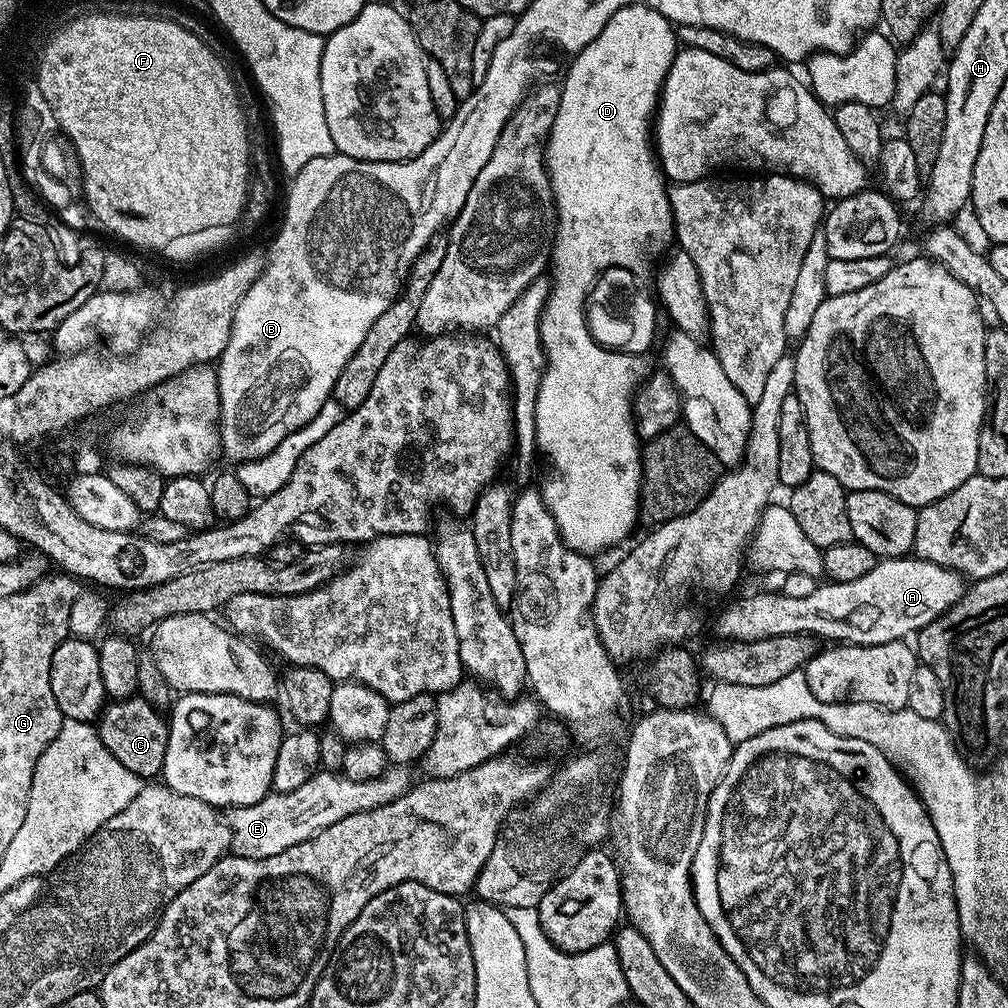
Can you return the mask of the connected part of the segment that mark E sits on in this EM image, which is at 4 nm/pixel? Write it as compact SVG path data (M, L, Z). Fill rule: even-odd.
M389 766L378 778L356 782L340 772L317 770L310 779L302 782L302 786L298 786L298 790L273 791L254 802L254 806L231 809L226 816L228 825L232 827L231 851L246 858L270 858L270 854L282 854L282 850L306 842L311 836L326 830L326 826L334 826L334 822L342 822L342 818L348 818L350 814L394 802L394 798L408 791L414 783L414 777L408 772L411 771L404 766Z

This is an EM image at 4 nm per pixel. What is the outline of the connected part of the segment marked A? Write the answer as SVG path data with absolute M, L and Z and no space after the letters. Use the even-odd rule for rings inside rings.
M912 554L880 558L870 574L862 574L854 582L817 583L814 594L806 594L806 598L790 598L782 590L744 596L721 610L716 632L724 642L811 634L828 640L824 642L885 644L919 632L958 603L965 591L965 577L953 568L943 568Z

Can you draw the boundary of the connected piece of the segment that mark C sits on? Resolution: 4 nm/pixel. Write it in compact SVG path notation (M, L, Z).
M140 695L127 700L113 700L98 717L100 740L126 770L141 778L156 778L164 771L168 745L168 720L163 711L150 706Z

